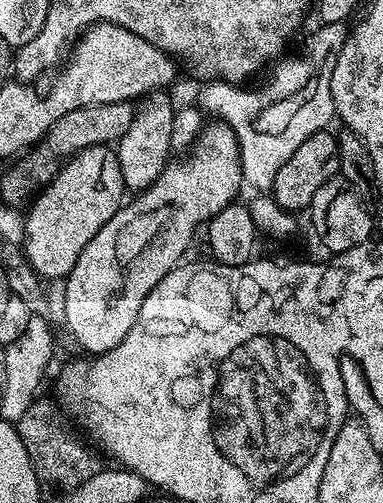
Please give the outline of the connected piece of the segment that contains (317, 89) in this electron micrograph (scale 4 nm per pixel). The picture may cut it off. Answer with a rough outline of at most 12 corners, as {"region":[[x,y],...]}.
{"region":[[324,23],[262,88],[211,81],[197,100],[232,126],[242,180],[279,167],[336,116],[330,79],[350,28]]}

